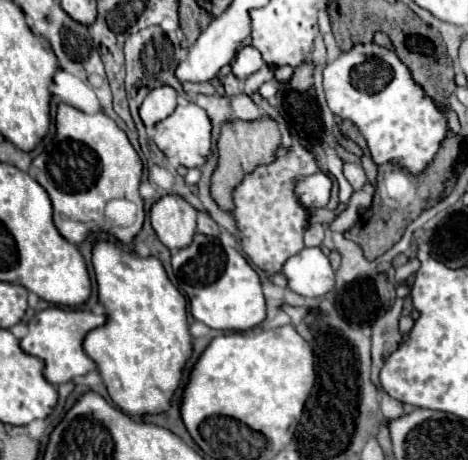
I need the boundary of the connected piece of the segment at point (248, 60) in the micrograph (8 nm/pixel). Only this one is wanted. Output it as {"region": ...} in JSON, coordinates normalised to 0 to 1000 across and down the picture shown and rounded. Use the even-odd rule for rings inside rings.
{"region":[[[528,98],[528,102],[515,102],[515,107],[506,111],[506,120],[502,120],[498,137],[494,137],[494,150],[498,150],[502,167],[524,172],[524,167],[532,167],[536,159],[553,154],[562,141],[566,141],[566,133],[562,133],[558,115],[553,115],[545,102]]]}

